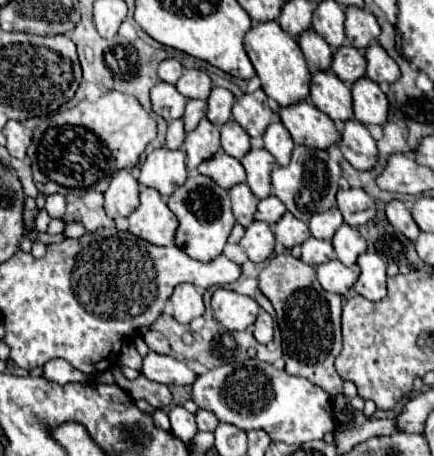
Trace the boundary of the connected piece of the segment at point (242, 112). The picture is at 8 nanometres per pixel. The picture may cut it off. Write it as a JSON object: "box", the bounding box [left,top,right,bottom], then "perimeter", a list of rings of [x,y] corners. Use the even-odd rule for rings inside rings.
{"box":[232,93,272,137],"perimeter":[[[250,93],[236,99],[232,117],[250,137],[260,137],[272,121],[272,109],[266,103],[266,93],[264,97],[258,93]]]}

